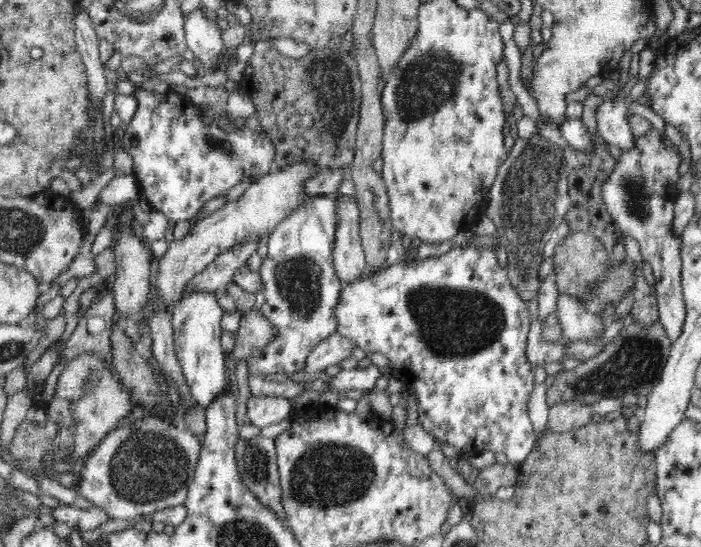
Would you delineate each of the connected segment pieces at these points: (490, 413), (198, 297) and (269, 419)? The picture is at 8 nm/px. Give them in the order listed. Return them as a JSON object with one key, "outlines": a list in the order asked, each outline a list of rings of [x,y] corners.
{"outlines":[[[[492,250],[492,264],[480,270],[480,274],[442,274],[444,268],[436,268],[434,257],[422,259],[418,264],[399,262],[394,263],[374,275],[367,276],[366,279],[359,279],[344,285],[341,290],[341,299],[337,308],[334,308],[334,317],[337,318],[337,333],[353,340],[358,348],[362,348],[366,353],[382,352],[388,358],[392,376],[403,382],[408,392],[414,392],[418,398],[419,422],[430,433],[432,438],[437,438],[440,442],[464,450],[462,454],[478,453],[478,450],[502,452],[509,461],[519,464],[537,445],[537,437],[534,428],[528,418],[528,398],[534,388],[534,376],[530,370],[530,362],[526,360],[526,340],[528,330],[530,330],[531,316],[527,304],[522,301],[522,297],[515,291],[515,288],[507,276],[506,269],[500,267],[500,262]]],[[[192,291],[181,299],[173,306],[172,314],[175,355],[190,387],[190,394],[196,404],[206,408],[228,389],[226,358],[220,345],[223,309],[215,292]]],[[[251,396],[247,400],[246,416],[254,426],[262,429],[264,426],[282,422],[295,411],[289,398]]]]}

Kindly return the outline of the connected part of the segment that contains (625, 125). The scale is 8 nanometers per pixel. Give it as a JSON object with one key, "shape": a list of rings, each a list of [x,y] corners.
{"shape":[[[620,98],[604,101],[597,108],[597,132],[609,145],[618,148],[631,148],[634,145],[634,132],[628,122],[627,100]]]}

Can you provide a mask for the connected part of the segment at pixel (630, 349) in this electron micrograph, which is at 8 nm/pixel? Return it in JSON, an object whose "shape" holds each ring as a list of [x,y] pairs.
{"shape":[[[630,322],[626,329],[620,331],[598,354],[581,361],[574,369],[569,371],[560,371],[555,375],[552,387],[546,394],[546,402],[551,407],[557,402],[580,401],[581,403],[594,403],[602,398],[625,398],[635,397],[638,394],[648,395],[653,386],[659,381],[662,367],[671,351],[672,342],[667,336],[661,322],[650,323],[650,326],[644,327],[642,323]]]}

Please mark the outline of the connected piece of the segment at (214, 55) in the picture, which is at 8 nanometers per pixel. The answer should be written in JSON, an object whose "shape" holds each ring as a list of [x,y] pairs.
{"shape":[[[199,8],[184,17],[184,34],[189,49],[199,62],[200,73],[216,70],[222,58],[222,31]]]}

